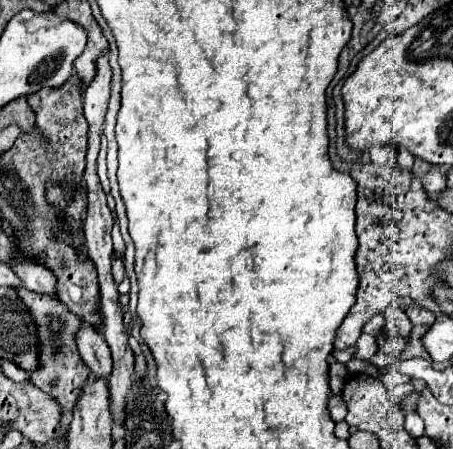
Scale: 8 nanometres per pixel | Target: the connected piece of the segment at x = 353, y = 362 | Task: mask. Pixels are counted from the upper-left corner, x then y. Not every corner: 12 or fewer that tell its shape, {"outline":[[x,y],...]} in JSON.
{"outline":[[357,358],[347,364],[350,373],[366,373],[377,377],[380,370],[372,363]]}

